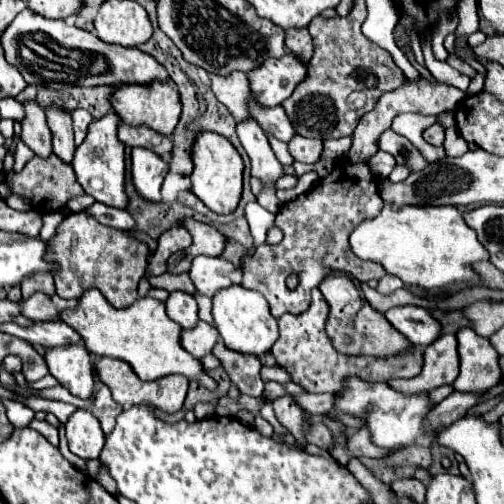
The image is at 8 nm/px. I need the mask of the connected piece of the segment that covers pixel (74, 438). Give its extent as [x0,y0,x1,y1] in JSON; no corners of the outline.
[66,409,104,459]

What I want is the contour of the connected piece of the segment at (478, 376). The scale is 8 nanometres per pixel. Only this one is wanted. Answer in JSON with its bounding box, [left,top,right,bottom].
[454,327,498,393]

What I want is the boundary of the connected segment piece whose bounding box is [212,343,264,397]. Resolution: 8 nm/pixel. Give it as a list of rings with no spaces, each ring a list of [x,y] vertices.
[[[218,343],[212,353],[220,359],[222,367],[240,393],[250,397],[260,397],[264,393],[264,381],[260,377],[262,363],[258,357],[250,357],[248,353],[234,353],[234,349],[226,349],[222,343]]]

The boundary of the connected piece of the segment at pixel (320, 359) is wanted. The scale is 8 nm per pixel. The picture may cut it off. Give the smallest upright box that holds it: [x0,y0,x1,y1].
[272,289,422,393]

